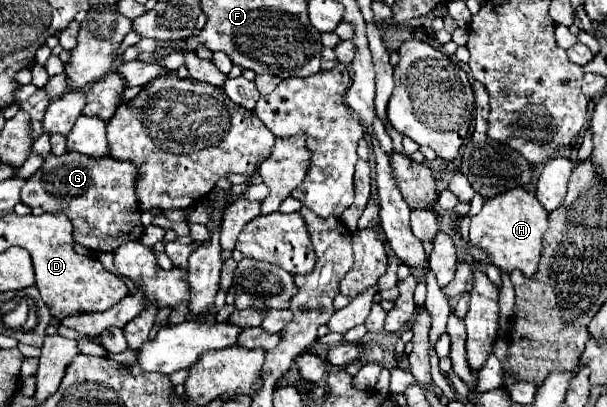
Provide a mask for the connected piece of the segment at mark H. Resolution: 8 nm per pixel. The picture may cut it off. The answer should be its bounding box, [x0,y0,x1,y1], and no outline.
[470,189,548,277]

